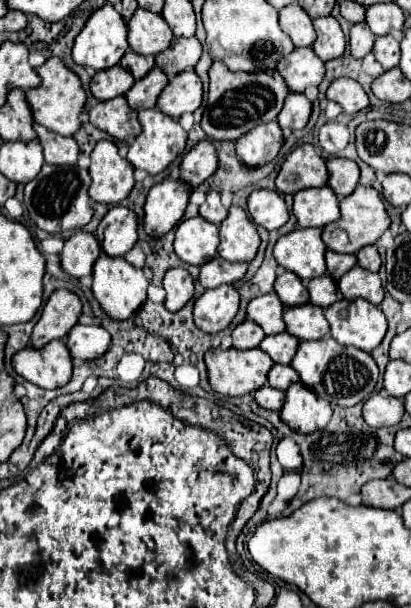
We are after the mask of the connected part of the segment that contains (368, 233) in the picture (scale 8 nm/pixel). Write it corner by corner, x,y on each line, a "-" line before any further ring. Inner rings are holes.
359,185
347,199
341,201
341,217
331,225
323,227
323,243
327,249
337,253
357,253
365,245
373,245
387,229
389,229
389,215
379,193
373,187

